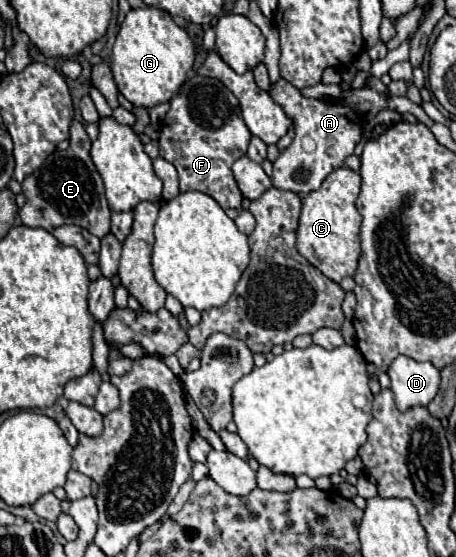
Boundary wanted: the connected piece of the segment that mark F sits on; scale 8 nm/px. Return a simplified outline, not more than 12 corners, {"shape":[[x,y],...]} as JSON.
{"shape":[[193,75],[161,123],[181,191],[241,209],[251,133],[237,97]]}

